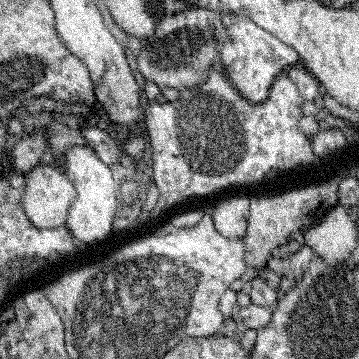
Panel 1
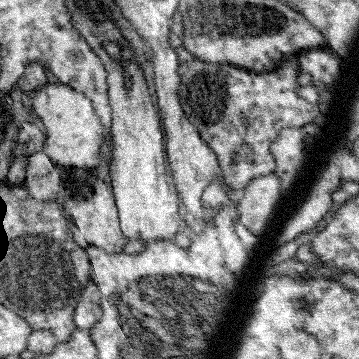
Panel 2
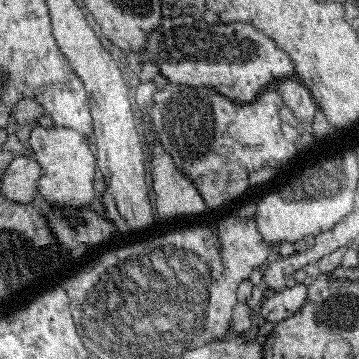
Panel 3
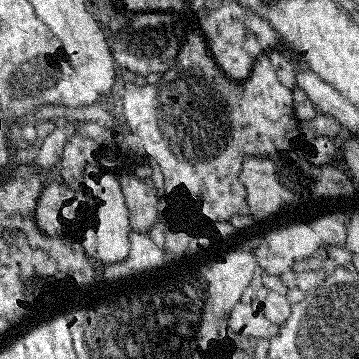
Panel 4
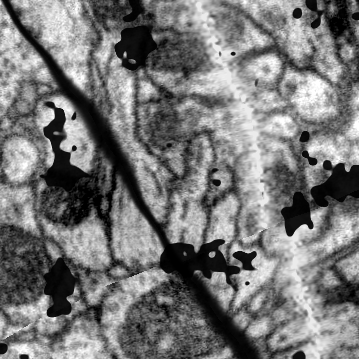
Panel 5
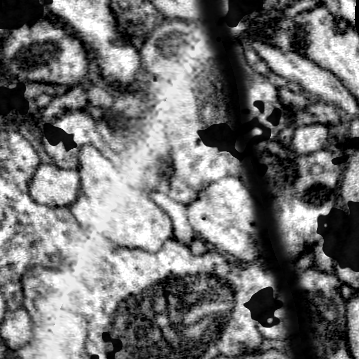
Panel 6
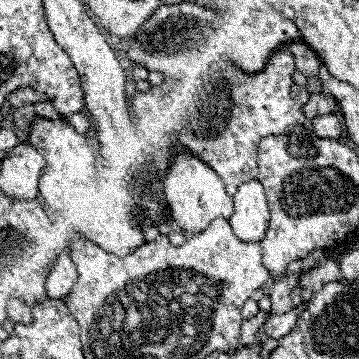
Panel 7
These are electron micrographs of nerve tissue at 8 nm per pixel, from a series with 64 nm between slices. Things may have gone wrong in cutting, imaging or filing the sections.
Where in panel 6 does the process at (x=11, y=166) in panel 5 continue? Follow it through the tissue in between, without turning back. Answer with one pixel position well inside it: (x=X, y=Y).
(x=51, y=186)

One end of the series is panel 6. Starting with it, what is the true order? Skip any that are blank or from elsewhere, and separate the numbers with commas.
6, 4, 1, 7, 3, 2, 5

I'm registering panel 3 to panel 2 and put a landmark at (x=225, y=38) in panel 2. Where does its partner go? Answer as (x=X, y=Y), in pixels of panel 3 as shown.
(x=213, y=66)

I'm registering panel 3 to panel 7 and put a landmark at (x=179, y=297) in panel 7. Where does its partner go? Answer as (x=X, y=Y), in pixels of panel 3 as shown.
(x=173, y=279)

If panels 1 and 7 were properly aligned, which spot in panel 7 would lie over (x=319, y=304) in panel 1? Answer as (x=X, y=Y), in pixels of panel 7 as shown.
(x=335, y=311)

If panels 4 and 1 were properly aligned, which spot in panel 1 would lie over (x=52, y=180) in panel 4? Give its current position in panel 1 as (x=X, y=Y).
(x=42, y=170)

